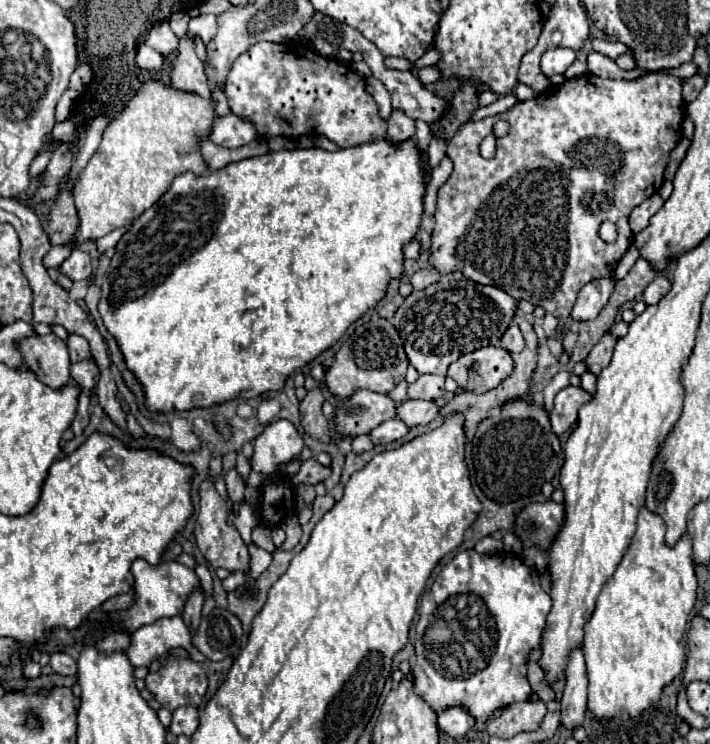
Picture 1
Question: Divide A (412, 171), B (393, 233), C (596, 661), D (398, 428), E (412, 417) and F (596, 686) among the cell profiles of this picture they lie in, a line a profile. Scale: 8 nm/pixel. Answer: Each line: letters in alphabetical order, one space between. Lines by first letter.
A B
C F
D
E

